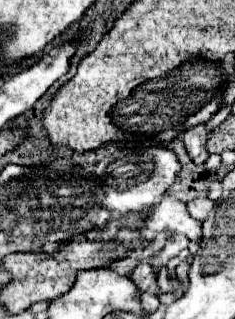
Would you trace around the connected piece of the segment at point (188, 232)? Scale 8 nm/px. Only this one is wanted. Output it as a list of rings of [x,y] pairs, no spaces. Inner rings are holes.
[[[164,195],[162,201],[150,211],[150,217],[146,219],[146,229],[166,235],[182,233],[194,243],[202,241],[202,223],[190,217],[186,205],[170,195]]]

